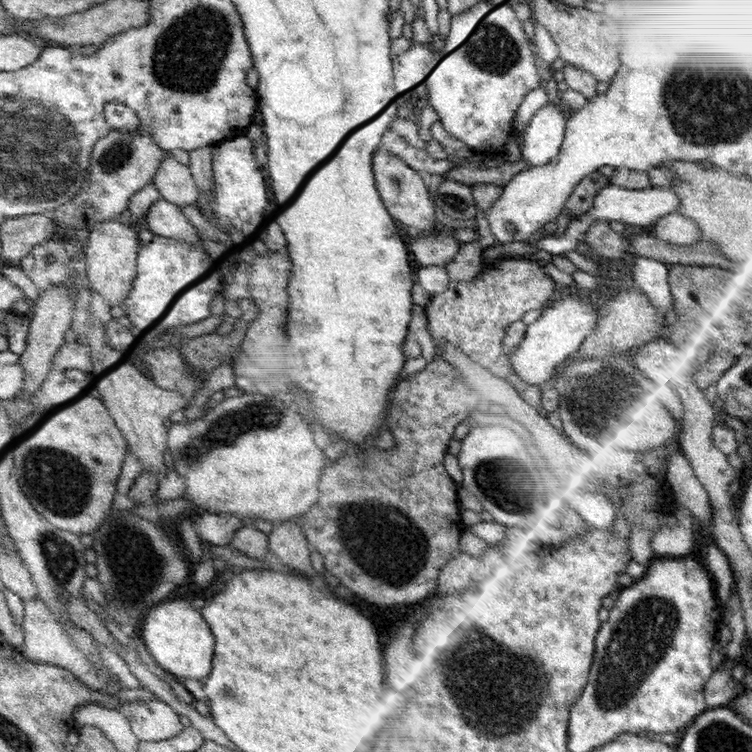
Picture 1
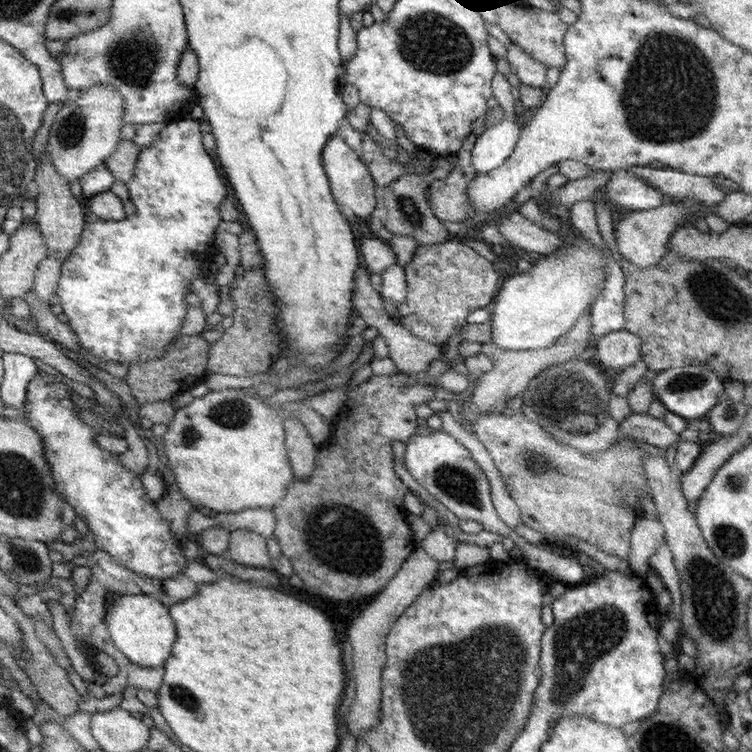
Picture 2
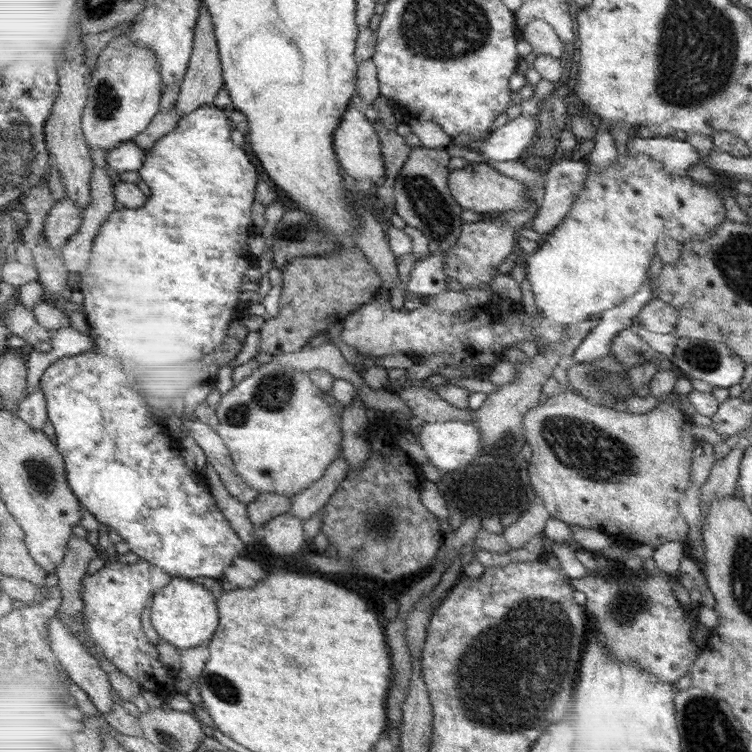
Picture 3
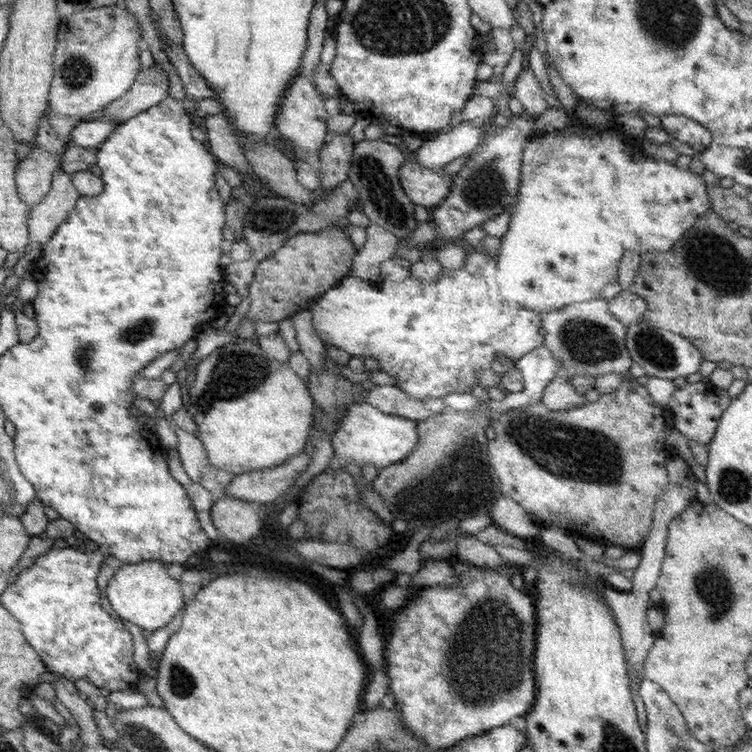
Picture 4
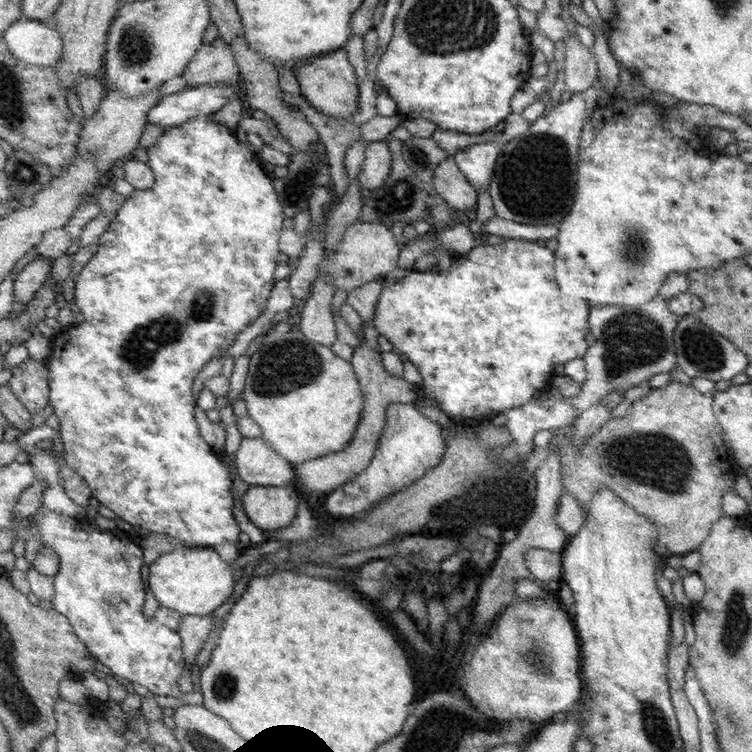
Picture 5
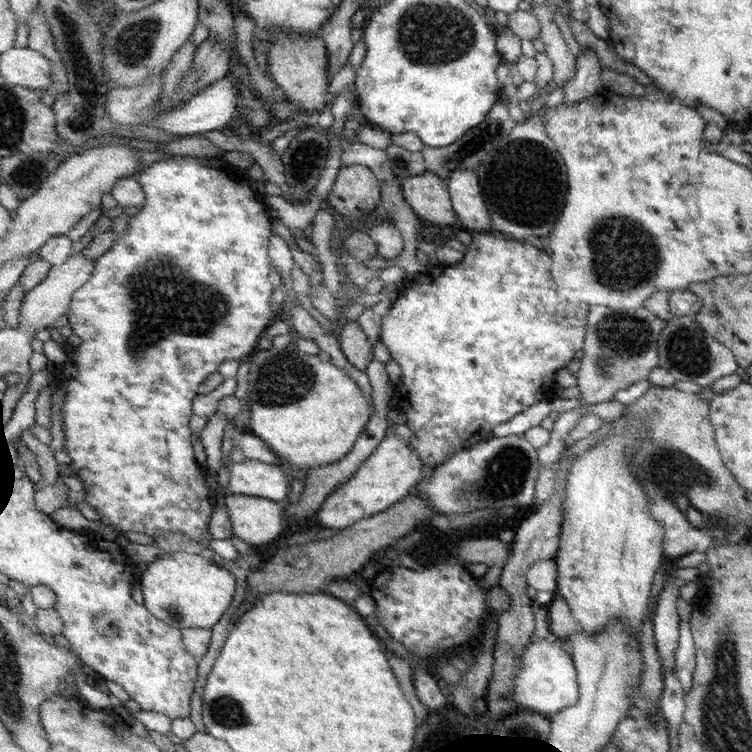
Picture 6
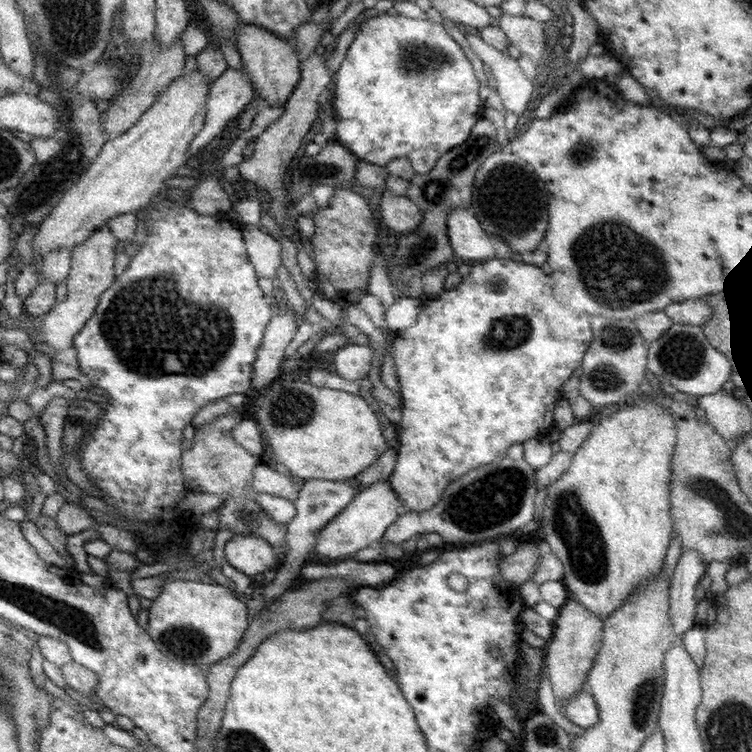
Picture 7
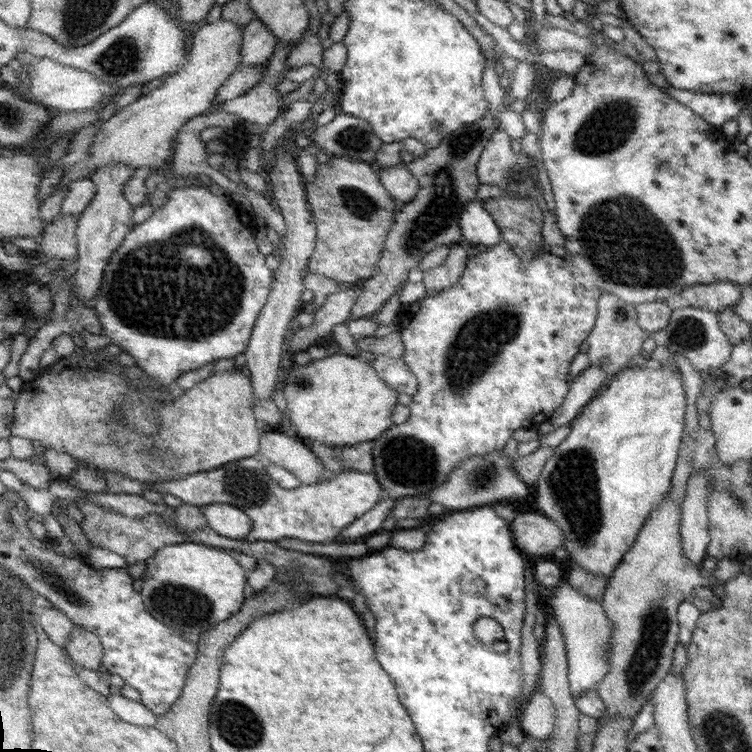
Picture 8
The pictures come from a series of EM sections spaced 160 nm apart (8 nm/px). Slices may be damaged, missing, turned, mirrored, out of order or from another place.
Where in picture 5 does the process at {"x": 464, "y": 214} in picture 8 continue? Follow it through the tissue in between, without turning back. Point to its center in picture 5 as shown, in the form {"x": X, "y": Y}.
{"x": 476, "y": 164}

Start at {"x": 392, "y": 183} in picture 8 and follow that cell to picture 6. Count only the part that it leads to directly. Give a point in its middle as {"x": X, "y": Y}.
{"x": 429, "y": 199}

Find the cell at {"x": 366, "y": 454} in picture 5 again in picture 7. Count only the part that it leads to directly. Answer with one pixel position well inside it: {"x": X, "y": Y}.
{"x": 352, "y": 363}

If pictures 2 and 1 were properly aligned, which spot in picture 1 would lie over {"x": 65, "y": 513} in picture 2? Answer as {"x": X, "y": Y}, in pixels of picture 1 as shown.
{"x": 101, "y": 506}

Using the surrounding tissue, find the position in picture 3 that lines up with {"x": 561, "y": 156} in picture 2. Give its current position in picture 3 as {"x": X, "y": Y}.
{"x": 586, "y": 132}

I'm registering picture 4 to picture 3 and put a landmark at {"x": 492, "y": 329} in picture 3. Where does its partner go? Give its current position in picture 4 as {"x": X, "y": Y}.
{"x": 453, "y": 320}

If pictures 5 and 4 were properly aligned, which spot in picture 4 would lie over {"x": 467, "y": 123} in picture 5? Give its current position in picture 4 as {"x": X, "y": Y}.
{"x": 415, "y": 124}

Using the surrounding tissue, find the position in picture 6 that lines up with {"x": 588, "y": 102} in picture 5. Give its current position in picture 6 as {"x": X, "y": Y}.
{"x": 573, "y": 110}

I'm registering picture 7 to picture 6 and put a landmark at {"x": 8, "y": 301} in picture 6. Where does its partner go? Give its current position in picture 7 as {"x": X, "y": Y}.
{"x": 3, "y": 342}

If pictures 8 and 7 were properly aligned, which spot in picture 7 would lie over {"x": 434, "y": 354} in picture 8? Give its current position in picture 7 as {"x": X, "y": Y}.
{"x": 431, "y": 377}

